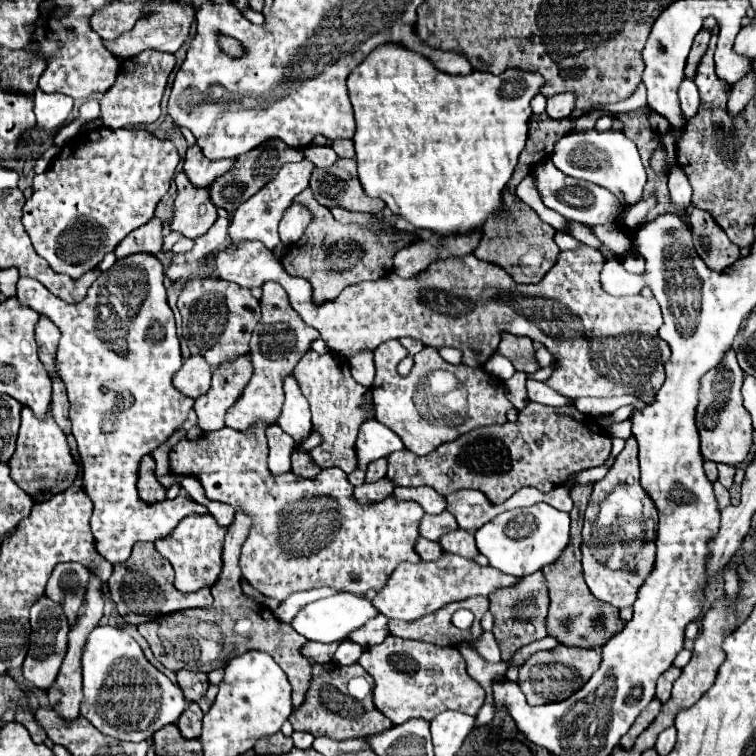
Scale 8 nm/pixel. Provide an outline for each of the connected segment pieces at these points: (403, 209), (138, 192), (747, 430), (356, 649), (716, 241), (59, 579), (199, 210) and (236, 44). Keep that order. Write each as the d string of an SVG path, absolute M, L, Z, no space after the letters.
M382 45L362 61L358 69L354 69L348 77L348 93L354 107L354 119L356 119L356 133L352 137L356 145L356 161L358 161L358 177L368 197L380 197L386 207L402 217L406 223L414 225L416 229L428 229L436 235L452 235L452 233L468 233L480 225L484 225L490 217L498 215L502 211L502 191L506 183L510 181L514 167L518 163L518 155L524 149L526 137L528 137L528 119L532 115L530 111L530 99L538 93L542 85L542 77L536 73L526 73L520 69L506 69L502 75L492 75L486 71L474 71L466 77L452 77L448 73L442 73L426 61L426 57L418 53L410 53L408 49L402 49L398 45Z
M114 129L110 133L80 131L64 143L52 167L34 177L34 195L26 201L22 217L34 249L54 271L66 273L74 279L98 267L108 251L154 215L158 201L164 197L174 179L178 161L180 155L172 141L162 141L144 129Z
M728 349L718 367L710 369L700 381L698 407L696 407L696 427L700 433L702 455L714 463L738 465L746 461L746 455L752 447L752 421L750 413L742 405L742 387L744 373L736 361L736 351Z
M344 639L340 645L338 645L338 649L336 649L336 653L334 653L334 661L338 663L338 665L352 665L352 663L356 663L358 661L358 657L362 655L362 645L358 645L358 643L354 643L352 639Z
M690 209L690 225L696 233L696 253L706 261L714 271L722 271L726 265L732 265L740 257L738 245L734 245L724 229L714 221L714 217L702 209Z
M58 563L48 579L46 597L60 603L68 623L78 623L78 609L86 599L90 571L80 563Z
M184 171L176 173L178 197L174 201L174 221L170 231L196 239L204 235L216 221L216 205L210 199L210 187L194 187Z
M224 33L218 35L218 45L220 45L220 49L222 49L226 55L230 55L230 57L242 57L242 55L246 53L246 49L244 49L244 45L242 45L240 41L236 41L234 37L224 35Z

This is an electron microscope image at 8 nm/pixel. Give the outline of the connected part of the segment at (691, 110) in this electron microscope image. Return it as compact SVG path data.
M684 79L680 83L678 95L680 95L680 103L682 103L682 117L688 121L688 119L692 119L696 115L698 105L700 105L700 95L698 95L698 89L696 89L694 81Z

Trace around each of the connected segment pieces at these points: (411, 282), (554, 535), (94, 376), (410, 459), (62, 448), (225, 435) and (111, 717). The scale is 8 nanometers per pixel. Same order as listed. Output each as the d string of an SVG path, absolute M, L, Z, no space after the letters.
M244 241L242 245L220 251L216 257L218 277L232 281L240 287L254 289L262 287L266 281L280 283L292 307L304 319L306 325L320 331L324 343L332 353L338 353L346 359L362 351L374 351L380 343L398 337L412 337L430 347L454 347L462 351L462 363L478 369L494 355L494 347L500 343L500 333L508 331L514 335L528 335L532 341L542 343L554 355L554 373L544 381L548 387L566 395L570 399L580 397L614 397L614 395L634 395L640 397L648 391L658 391L666 379L664 365L670 361L670 345L658 335L662 327L662 311L656 299L646 297L612 297L600 285L600 271L606 259L598 249L582 245L576 251L562 251L556 265L542 277L536 285L518 285L504 269L494 263L482 261L478 257L462 255L448 257L430 263L416 277L401 278L395 274L378 280L361 282L346 287L338 299L328 301L326 305L314 305L310 283L302 277L284 277L284 269L270 249L260 241Z
M536 503L532 507L500 513L480 527L474 537L480 553L488 557L492 567L514 577L526 577L534 571L540 571L544 565L554 563L564 553L570 541L570 515L550 507L548 503Z
M134 253L118 259L92 283L88 295L80 303L66 303L64 299L54 297L42 283L28 277L20 277L16 295L24 305L30 305L40 315L48 317L62 333L56 363L66 385L72 435L76 437L84 465L82 489L94 503L90 527L98 553L112 565L124 563L136 541L156 541L158 537L172 533L182 517L190 513L206 513L206 507L194 503L186 493L176 499L148 503L138 497L136 489L140 459L160 447L188 419L195 402L186 399L172 385L174 373L182 367L182 355L174 327L174 313L166 299L164 267L160 259L154 253Z
M528 403L514 423L474 429L454 441L442 443L428 455L418 457L410 451L392 453L388 457L386 475L406 487L428 485L444 497L460 489L478 489L498 505L524 485L550 493L580 469L604 465L610 453L610 433L598 425L596 419L580 413L574 405L548 407L542 403Z
M22 407L22 425L16 441L16 451L12 459L8 461L10 467L10 477L14 483L18 483L28 495L34 497L34 501L46 501L54 497L56 493L66 491L72 481L76 479L76 463L70 455L66 435L64 431L56 425L52 409L48 409L46 419L38 419L32 409Z
M222 427L220 431L202 435L198 441L188 441L188 439L184 439L184 441L180 441L180 443L170 451L170 467L172 467L174 473L180 473L180 475L196 475L196 477L202 481L208 499L226 503L226 505L230 505L230 507L236 509L236 511L242 509L242 511L252 519L250 535L248 535L248 539L246 539L244 545L242 545L240 569L242 569L244 579L246 579L254 589L258 589L262 595L274 597L274 599L278 599L278 601L284 601L286 597L290 597L290 595L296 593L296 591L308 591L308 589L316 589L316 587L330 587L330 589L336 589L336 591L350 591L350 593L356 593L356 595L362 595L362 593L368 593L368 591L376 591L376 593L378 593L378 591L384 589L390 573L394 571L394 567L396 567L398 563L402 563L402 561L418 563L418 561L420 561L420 555L416 553L416 541L418 541L418 537L420 537L418 527L420 527L420 519L424 517L424 509L422 509L416 501L404 501L404 499L398 501L394 495L388 495L386 499L376 501L376 503L360 503L360 501L354 497L354 485L348 481L348 475L346 475L342 469L338 469L338 467L322 469L314 479L296 477L292 471L286 471L286 473L280 473L280 475L272 475L272 471L270 471L268 465L266 465L266 457L268 457L268 445L266 445L264 429L254 429L254 433L238 433L236 429Z
M98 625L90 631L82 649L84 699L80 715L98 731L120 741L144 741L168 723L176 723L186 709L186 699L164 673L144 657L140 645L124 631Z

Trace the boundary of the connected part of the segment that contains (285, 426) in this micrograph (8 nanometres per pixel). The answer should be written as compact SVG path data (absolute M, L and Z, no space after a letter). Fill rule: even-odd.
M286 377L286 381L292 381L292 389L286 389L284 383L284 393L286 393L286 401L282 407L282 413L278 417L278 425L282 427L282 431L286 431L296 443L302 443L308 439L310 435L310 407L308 401L304 399L304 395L300 393L294 377ZM296 385L296 389L294 389Z

